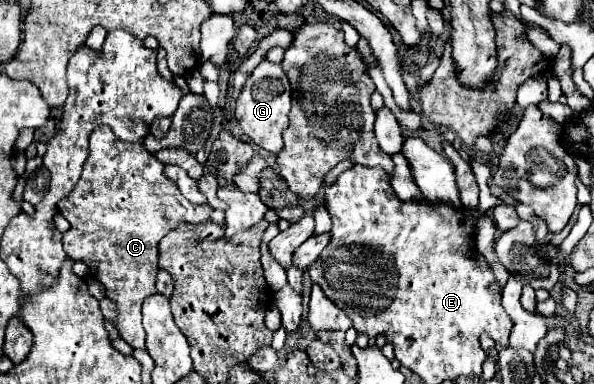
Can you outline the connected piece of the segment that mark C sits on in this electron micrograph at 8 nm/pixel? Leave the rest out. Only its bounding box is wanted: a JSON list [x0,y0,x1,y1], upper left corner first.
[59,125,211,349]

